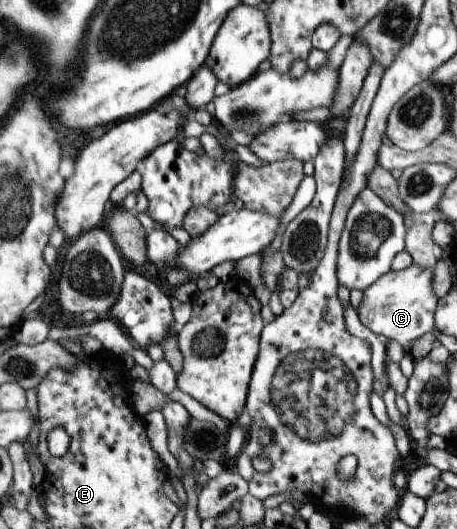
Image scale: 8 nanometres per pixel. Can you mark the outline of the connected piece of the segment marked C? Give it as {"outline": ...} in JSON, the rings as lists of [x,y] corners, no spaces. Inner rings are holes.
{"outline":[[[414,264],[404,270],[390,270],[376,279],[362,291],[360,305],[356,311],[361,325],[376,336],[382,335],[388,340],[394,339],[404,353],[408,354],[411,343],[435,327],[433,314],[438,300],[432,292],[430,279],[432,279],[431,269],[420,269]]]}

